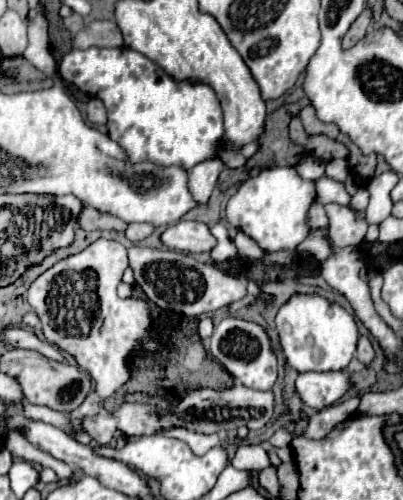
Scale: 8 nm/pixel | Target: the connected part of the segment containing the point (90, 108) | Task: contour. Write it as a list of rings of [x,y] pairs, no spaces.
[[[92,98],[86,106],[86,116],[92,124],[106,124],[106,108],[98,98]]]

